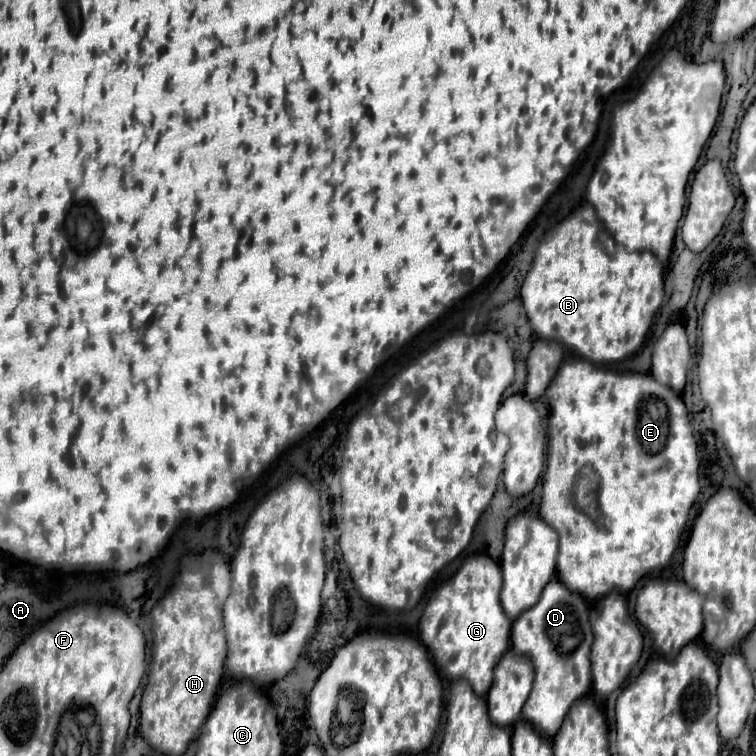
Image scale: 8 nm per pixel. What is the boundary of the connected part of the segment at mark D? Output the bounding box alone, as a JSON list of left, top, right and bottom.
[511,578,593,738]

